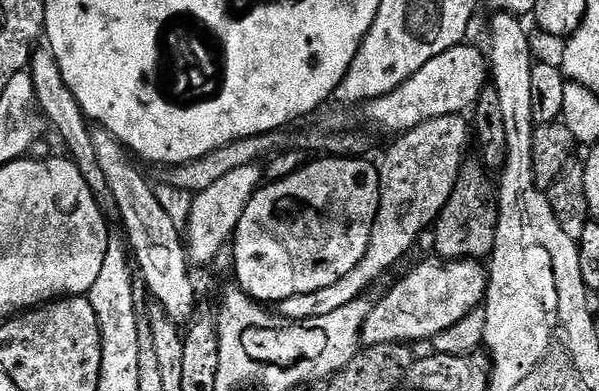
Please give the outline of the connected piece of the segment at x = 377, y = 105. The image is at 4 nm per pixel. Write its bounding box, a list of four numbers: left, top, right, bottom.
[360,43,489,133]

